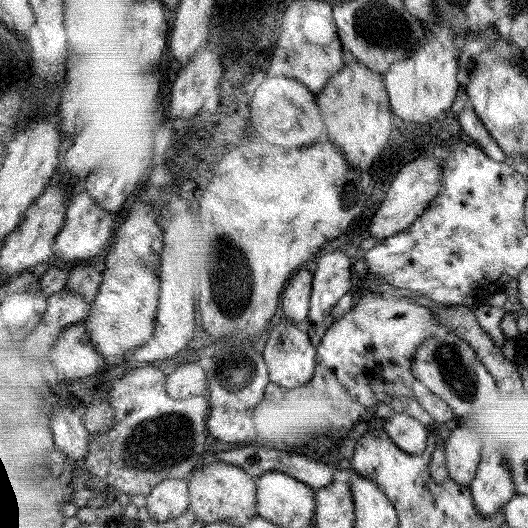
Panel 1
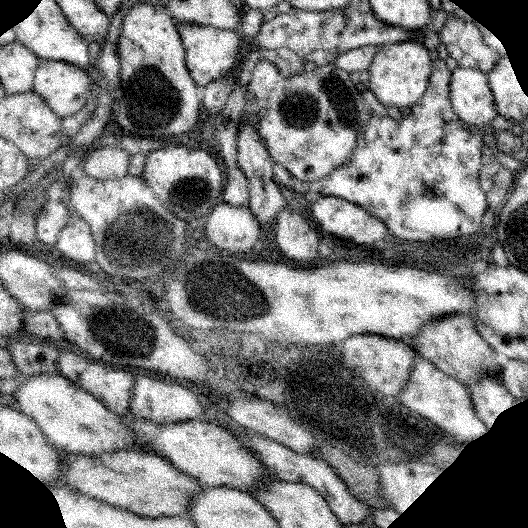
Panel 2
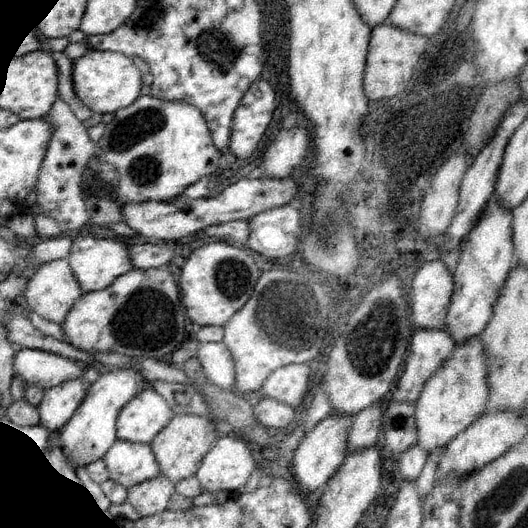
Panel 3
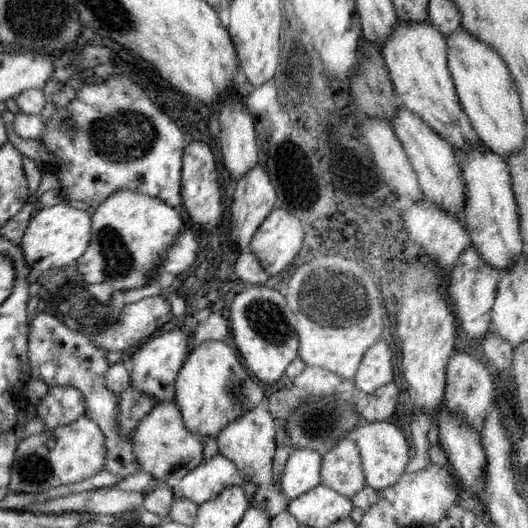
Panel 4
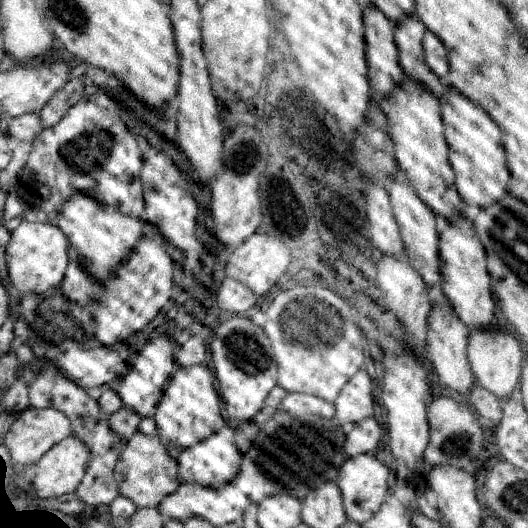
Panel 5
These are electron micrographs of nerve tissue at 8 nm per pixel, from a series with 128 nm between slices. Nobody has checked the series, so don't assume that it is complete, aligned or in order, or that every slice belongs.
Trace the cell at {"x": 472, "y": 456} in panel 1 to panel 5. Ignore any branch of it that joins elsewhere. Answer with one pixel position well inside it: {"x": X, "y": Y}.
{"x": 144, "y": 473}

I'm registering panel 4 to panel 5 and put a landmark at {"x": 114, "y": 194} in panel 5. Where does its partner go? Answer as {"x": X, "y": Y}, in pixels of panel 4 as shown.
{"x": 152, "y": 172}

